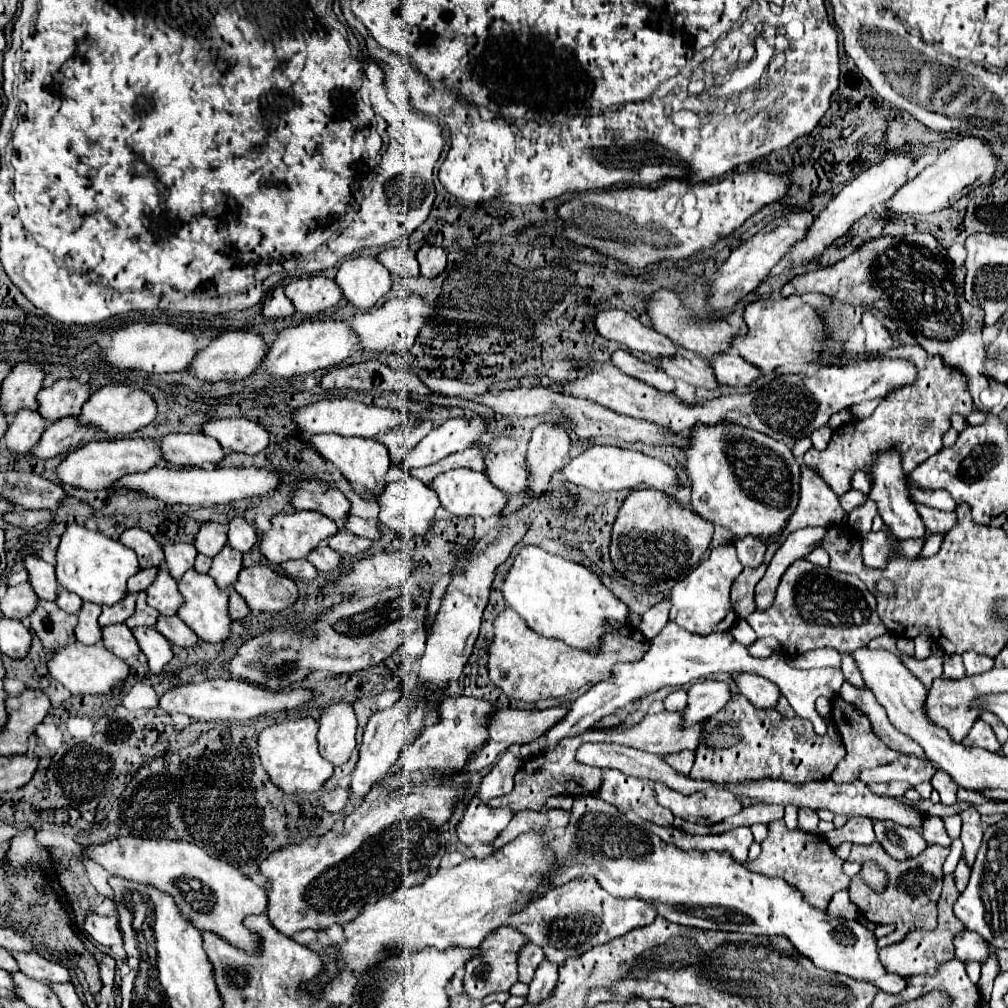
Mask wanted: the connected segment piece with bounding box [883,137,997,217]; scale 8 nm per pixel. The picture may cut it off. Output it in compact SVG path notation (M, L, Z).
M963 137L951 149L943 151L933 165L923 169L915 179L907 181L887 203L883 203L885 217L893 215L915 215L915 213L935 213L939 209L949 207L951 203L959 201L967 191L987 183L995 173L997 157L993 155L991 147L975 137Z

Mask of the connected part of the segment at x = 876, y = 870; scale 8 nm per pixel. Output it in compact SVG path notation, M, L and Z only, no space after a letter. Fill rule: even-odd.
M863 863L859 875L871 889L882 892L887 885L887 874L881 867L875 867L875 863Z

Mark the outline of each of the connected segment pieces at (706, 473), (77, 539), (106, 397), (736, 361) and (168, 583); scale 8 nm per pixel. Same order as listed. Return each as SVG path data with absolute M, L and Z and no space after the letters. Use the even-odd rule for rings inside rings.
M739 425L695 427L691 447L681 451L687 457L685 471L691 477L691 507L703 519L723 525L735 537L757 537L763 543L779 541L785 523L797 507L801 467L791 449L759 431Z
M71 525L61 537L55 571L59 585L71 593L77 593L83 601L115 605L129 593L127 579L139 571L139 563L135 551L127 549L123 543L105 537L99 531L89 531L83 525Z
M105 385L97 393L93 393L89 401L83 405L79 423L93 425L99 431L107 433L111 439L115 439L117 435L131 435L137 429L149 425L155 419L155 413L157 413L157 405L145 391L133 389L129 385Z
M733 351L717 355L711 365L715 369L717 381L729 387L749 387L761 375L761 371L755 365L747 363L743 357L739 357Z
M161 569L155 583L147 589L147 603L163 617L177 615L183 605L183 597L177 589L177 581L169 575L169 571Z

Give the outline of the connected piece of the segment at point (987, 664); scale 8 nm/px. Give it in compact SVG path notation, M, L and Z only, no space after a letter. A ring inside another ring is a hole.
M975 651L963 653L963 663L965 663L967 675L979 675L979 673L985 673L985 671L993 669L993 657L979 655Z

